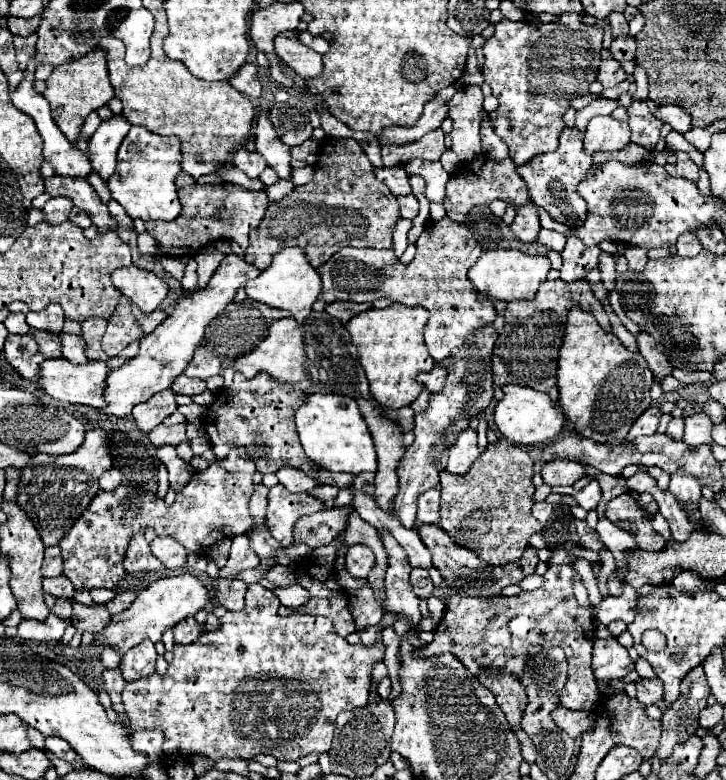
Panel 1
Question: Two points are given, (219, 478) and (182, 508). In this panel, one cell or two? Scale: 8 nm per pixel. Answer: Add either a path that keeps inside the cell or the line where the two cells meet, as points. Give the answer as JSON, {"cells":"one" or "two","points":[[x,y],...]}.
{"cells":"one","points":[[216,491],[184,515]]}

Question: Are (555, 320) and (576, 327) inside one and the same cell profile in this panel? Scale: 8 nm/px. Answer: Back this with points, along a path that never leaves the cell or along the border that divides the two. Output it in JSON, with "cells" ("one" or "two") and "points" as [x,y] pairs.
{"cells":"two","points":[[557,378],[559,353],[565,336],[567,317],[574,304],[580,305],[584,311],[593,313],[599,325],[602,325],[606,332],[611,331]]}

